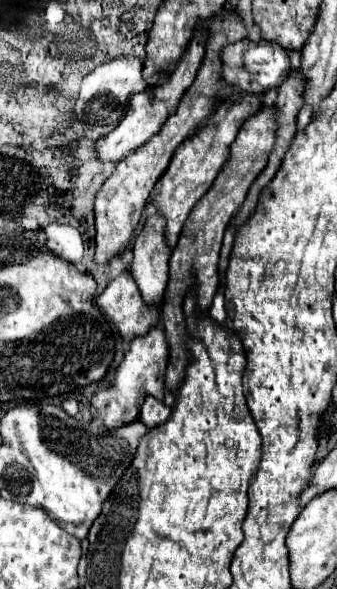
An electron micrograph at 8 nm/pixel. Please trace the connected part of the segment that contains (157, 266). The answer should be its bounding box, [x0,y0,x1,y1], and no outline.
[129,215,171,307]

